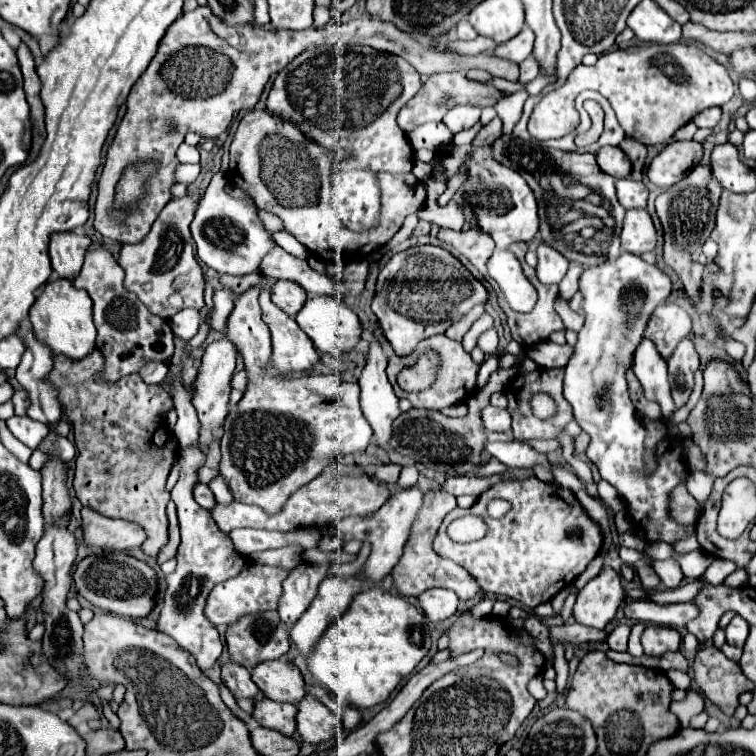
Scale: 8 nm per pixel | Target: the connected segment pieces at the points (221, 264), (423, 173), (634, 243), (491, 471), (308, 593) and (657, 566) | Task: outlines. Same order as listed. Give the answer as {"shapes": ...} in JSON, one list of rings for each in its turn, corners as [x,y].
{"shapes":[[[[223,173],[213,175],[195,219],[191,223],[193,239],[201,251],[199,259],[221,275],[247,275],[259,269],[263,257],[273,249],[273,237],[263,227],[255,205],[249,199],[235,199],[223,189]]],[[[415,160],[411,172],[420,182],[426,182],[431,177],[432,167],[429,163]]],[[[629,209],[621,231],[621,251],[641,255],[651,251],[655,243],[657,235],[647,209]]],[[[491,457],[487,463],[483,463],[475,471],[475,477],[489,477],[489,475],[495,475],[495,473],[505,473],[505,471],[507,471],[507,467],[501,461],[497,461],[495,457]]],[[[301,563],[289,571],[289,577],[283,581],[283,595],[279,599],[281,621],[293,625],[309,607],[317,595],[317,565]]],[[[667,559],[667,561],[653,561],[653,569],[655,569],[655,573],[661,579],[661,583],[667,589],[679,587],[683,575],[681,575],[681,569],[679,569],[679,565],[675,561],[671,561],[671,559]]]]}

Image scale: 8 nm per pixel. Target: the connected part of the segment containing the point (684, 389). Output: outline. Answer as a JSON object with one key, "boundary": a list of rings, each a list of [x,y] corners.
{"boundary":[[[683,339],[667,363],[669,363],[669,381],[673,387],[675,407],[683,407],[691,395],[695,371],[699,369],[699,355],[691,339]]]}

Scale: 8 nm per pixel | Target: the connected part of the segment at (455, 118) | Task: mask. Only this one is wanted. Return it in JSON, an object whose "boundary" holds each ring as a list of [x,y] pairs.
{"boundary":[[[455,105],[443,119],[443,123],[453,131],[459,133],[463,129],[473,127],[481,117],[481,107],[475,105]]]}

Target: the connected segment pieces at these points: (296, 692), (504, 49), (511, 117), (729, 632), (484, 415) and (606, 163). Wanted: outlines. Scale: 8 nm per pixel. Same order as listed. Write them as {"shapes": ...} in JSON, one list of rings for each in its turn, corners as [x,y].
{"shapes":[[[[285,659],[263,661],[251,671],[253,683],[273,701],[297,703],[305,697],[305,681],[301,671]]],[[[525,27],[517,37],[513,37],[511,41],[507,41],[507,43],[501,43],[501,45],[497,45],[497,49],[493,51],[493,55],[495,57],[505,57],[507,61],[513,61],[513,63],[523,63],[529,55],[531,55],[531,51],[533,51],[533,41],[535,41],[535,37],[533,37],[533,31],[529,29],[529,27]]],[[[517,91],[513,95],[509,95],[507,99],[501,99],[497,101],[495,109],[497,109],[497,115],[499,119],[503,121],[503,134],[511,135],[515,123],[519,121],[521,117],[521,111],[523,111],[523,103],[527,99],[527,93],[525,91]]],[[[735,615],[731,619],[731,623],[725,627],[725,637],[727,637],[727,643],[729,645],[735,645],[735,647],[743,647],[745,639],[749,635],[749,627],[747,627],[747,621],[739,615]]],[[[487,405],[481,411],[481,421],[487,431],[509,431],[511,429],[511,413],[507,409],[499,409]]],[[[609,145],[601,147],[597,153],[597,163],[599,163],[601,171],[605,171],[607,175],[611,175],[615,179],[629,177],[629,173],[631,173],[631,163],[619,147],[609,147]]]]}

